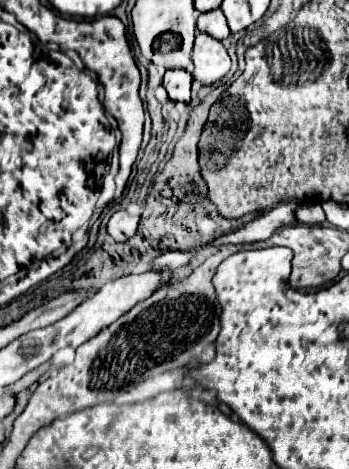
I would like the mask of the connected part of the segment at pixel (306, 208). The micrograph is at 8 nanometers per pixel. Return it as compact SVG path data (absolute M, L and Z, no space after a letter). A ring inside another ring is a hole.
M312 201L312 203L304 203L298 207L296 211L296 219L298 223L314 223L314 225L320 225L324 223L324 211L320 207L320 201Z

